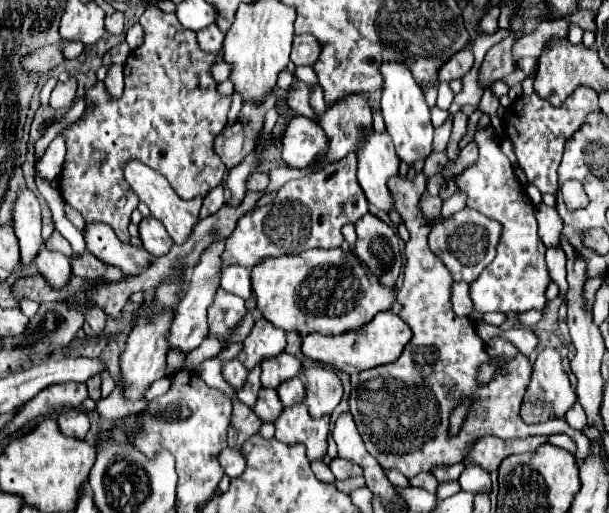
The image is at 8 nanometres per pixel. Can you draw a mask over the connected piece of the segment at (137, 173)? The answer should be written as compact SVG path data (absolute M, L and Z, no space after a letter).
M129 161L127 163L125 179L131 185L131 189L139 195L139 199L151 209L151 215L165 225L165 229L171 235L171 239L175 241L175 245L183 245L191 237L195 225L199 223L199 209L201 209L203 197L193 197L189 201L177 197L177 193L169 185L169 181L165 181L165 177L161 177L161 173L145 167L141 161Z

